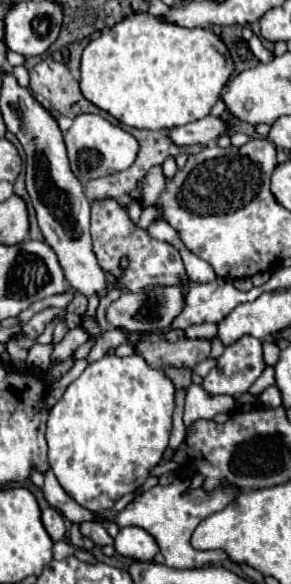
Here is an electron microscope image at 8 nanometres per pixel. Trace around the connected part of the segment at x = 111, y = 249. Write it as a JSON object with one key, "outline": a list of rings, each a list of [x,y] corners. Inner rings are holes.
{"outline":[[[116,200],[92,202],[92,248],[98,264],[112,276],[120,278],[126,290],[132,292],[142,292],[144,288],[152,288],[156,284],[182,284],[180,276],[186,276],[178,250],[168,242],[150,238],[146,230],[136,228],[130,222],[128,212],[120,204],[116,204]],[[122,256],[128,258],[126,270],[120,270]]]}

